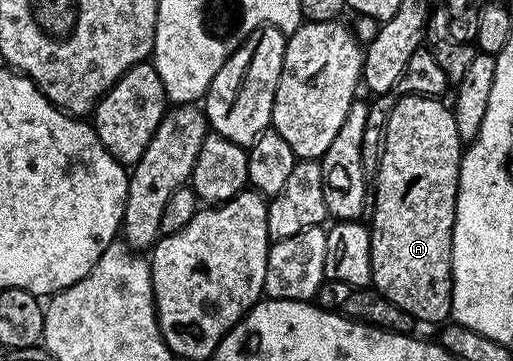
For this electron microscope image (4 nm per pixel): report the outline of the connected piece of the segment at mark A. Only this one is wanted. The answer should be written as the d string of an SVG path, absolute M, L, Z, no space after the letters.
M401 94L388 111L384 141L375 167L374 201L370 206L370 256L372 286L379 294L398 304L400 310L410 312L413 320L443 323L443 318L447 319L452 313L452 229L456 219L462 143L451 109L438 99L426 94Z

